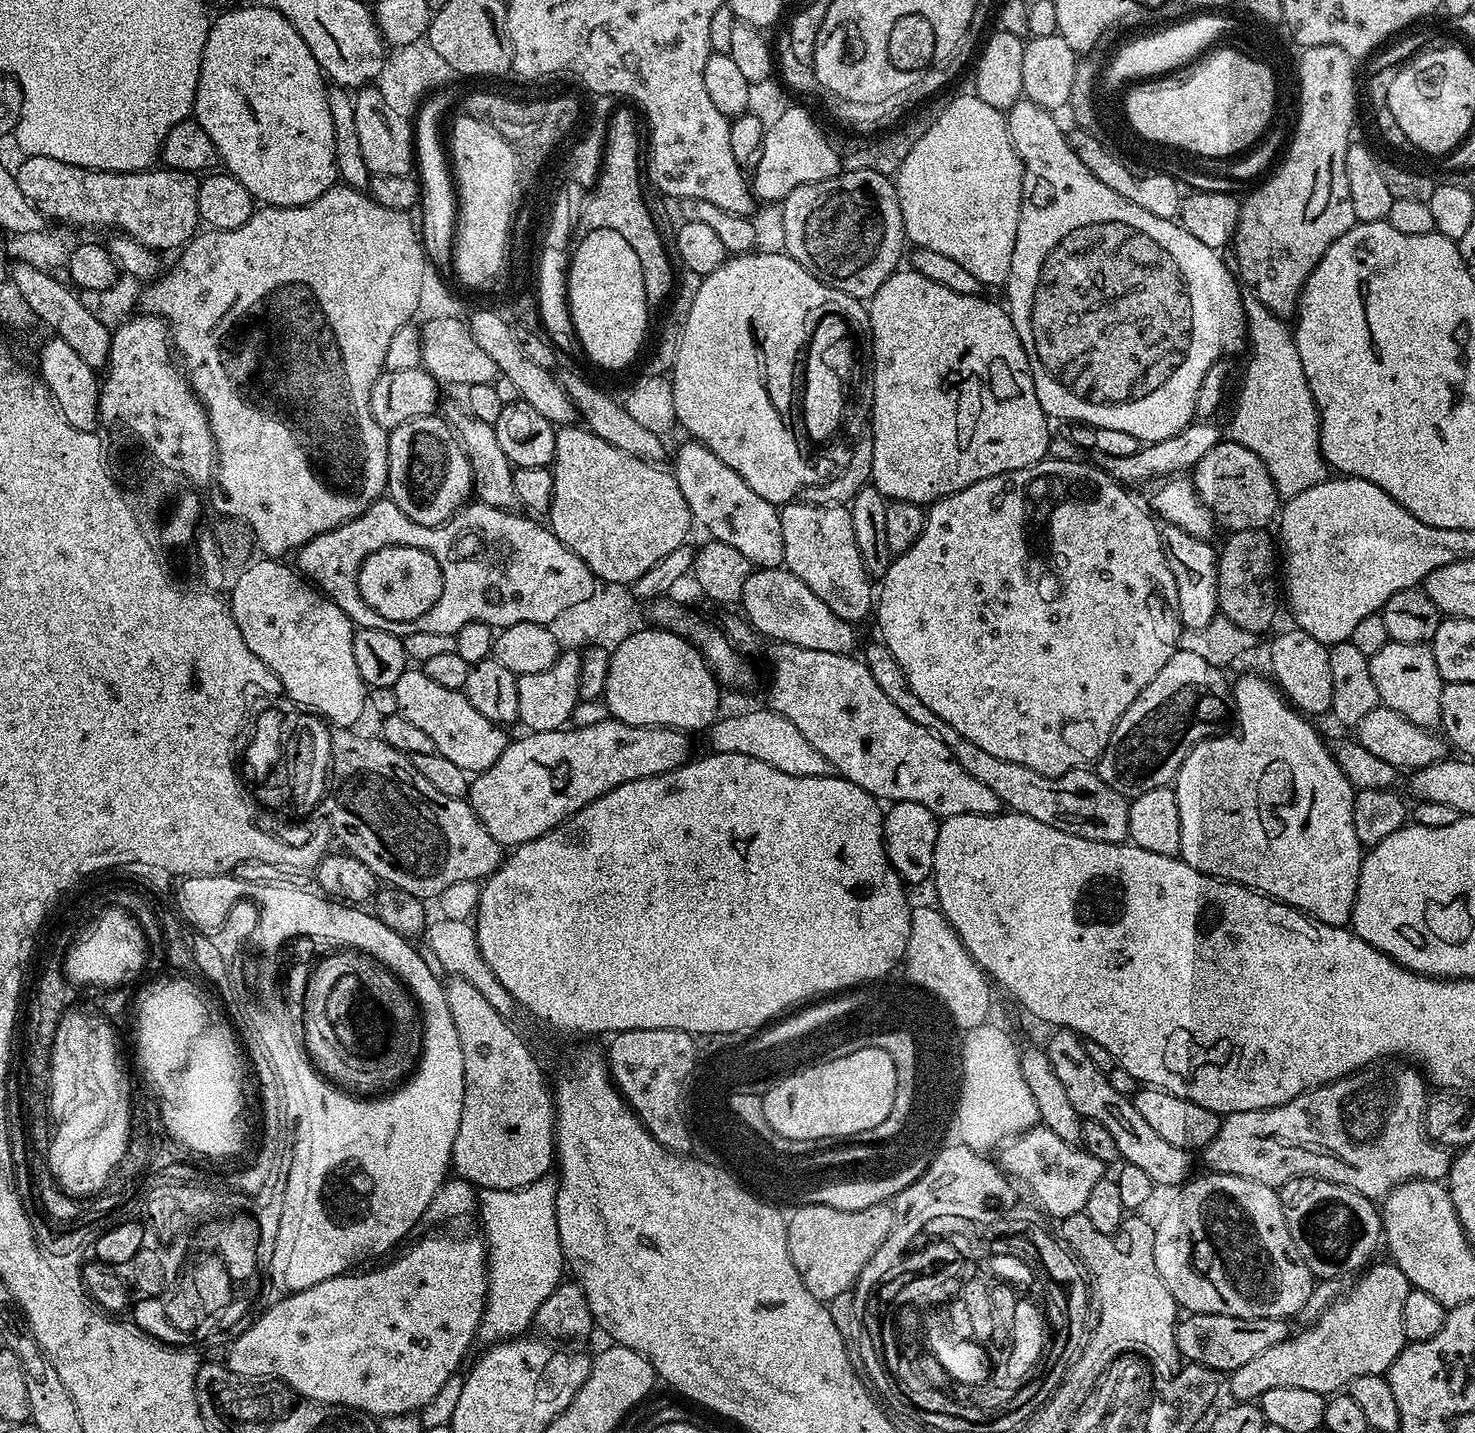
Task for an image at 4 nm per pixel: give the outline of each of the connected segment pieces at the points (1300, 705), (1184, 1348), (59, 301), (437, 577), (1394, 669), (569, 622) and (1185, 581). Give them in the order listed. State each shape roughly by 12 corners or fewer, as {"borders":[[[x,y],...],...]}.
{"borders":[[[1289,627],[1272,672],[1301,713],[1331,713],[1329,645]],[[1193,1312],[1185,1361],[1230,1374],[1290,1335],[1288,1320]],[[11,265],[33,317],[86,362],[107,365],[112,332],[51,271]],[[402,542],[354,568],[370,614],[416,624],[440,604],[442,566]],[[1428,644],[1382,646],[1368,665],[1383,707],[1440,724],[1446,682]],[[603,583],[549,628],[561,647],[611,652],[636,630],[627,585]],[[1173,524],[1160,528],[1178,586],[1180,623],[1218,615],[1217,549]]]}

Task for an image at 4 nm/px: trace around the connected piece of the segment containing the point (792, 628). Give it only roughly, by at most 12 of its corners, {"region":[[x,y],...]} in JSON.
{"region":[[757,567],[739,607],[761,637],[857,651],[838,618],[787,567]]}

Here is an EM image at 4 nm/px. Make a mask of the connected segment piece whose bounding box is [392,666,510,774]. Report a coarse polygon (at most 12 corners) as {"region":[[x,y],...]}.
{"region":[[416,666],[398,678],[399,715],[466,774],[485,772],[505,729]]}

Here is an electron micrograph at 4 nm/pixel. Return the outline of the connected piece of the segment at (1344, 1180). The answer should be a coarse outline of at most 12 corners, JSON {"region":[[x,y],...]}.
{"region":[[1404,1062],[1227,1113],[1205,1169],[1373,1202],[1443,1181]]}

